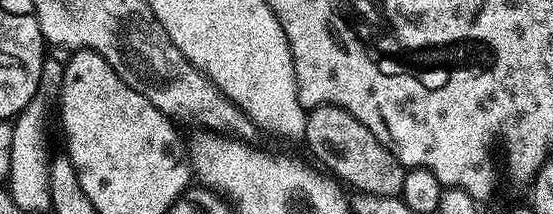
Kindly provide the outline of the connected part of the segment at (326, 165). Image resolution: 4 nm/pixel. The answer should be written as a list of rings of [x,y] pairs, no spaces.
[[[318,105],[315,109],[309,110],[306,114],[304,145],[310,148],[311,155],[309,154],[309,156],[325,172],[337,178],[343,186],[349,187],[351,190],[353,190],[352,188],[359,189],[357,192],[362,195],[371,193],[377,197],[396,197],[401,194],[407,166],[401,165],[396,159],[396,155],[392,155],[392,151],[388,147],[384,147],[384,143],[380,143],[380,139],[376,139],[376,135],[372,135],[372,131],[368,131],[368,127],[364,127],[364,123],[360,123],[360,119],[356,119],[356,115],[335,105]]]

